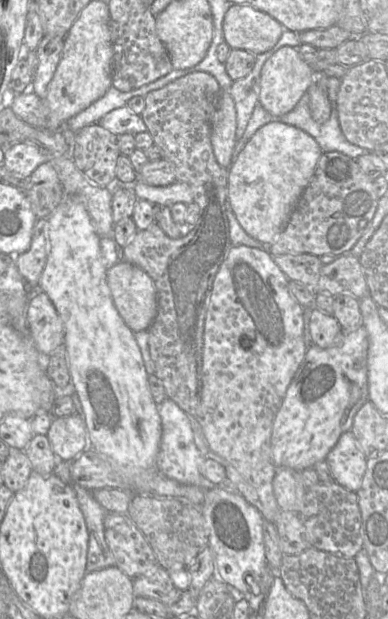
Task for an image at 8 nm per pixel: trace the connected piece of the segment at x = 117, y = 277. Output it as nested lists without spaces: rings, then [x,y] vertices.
[[[120,260],[106,271],[112,300],[133,331],[148,330],[157,314],[157,292],[151,277],[140,267]]]

